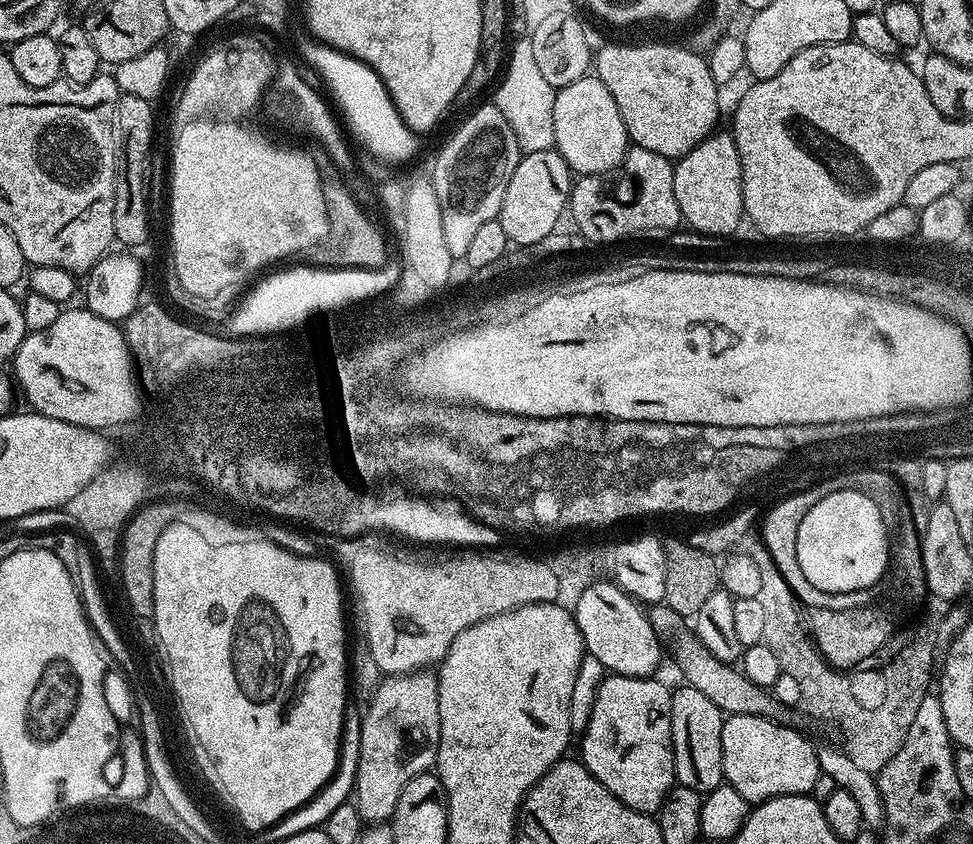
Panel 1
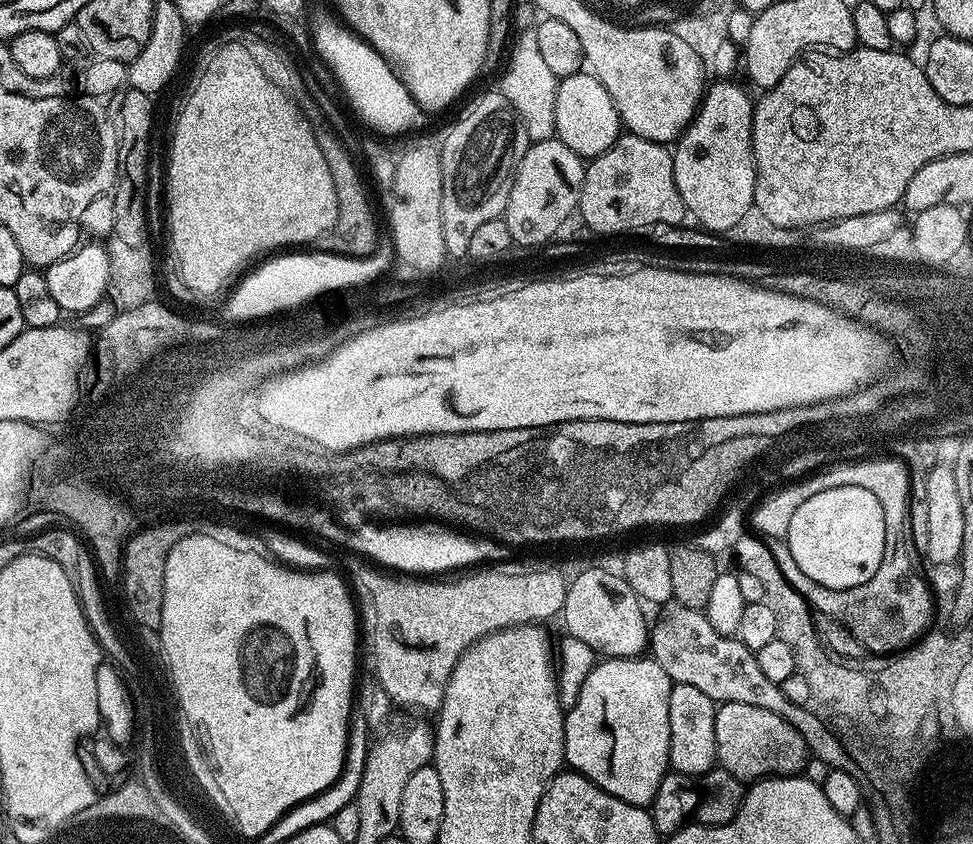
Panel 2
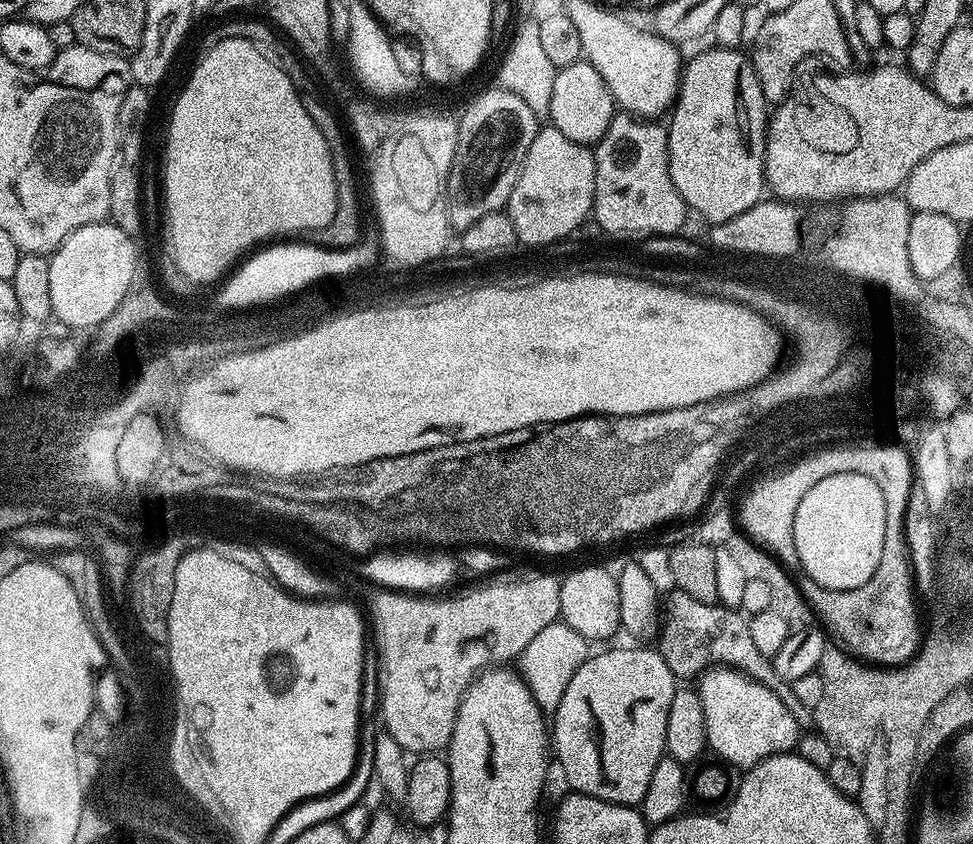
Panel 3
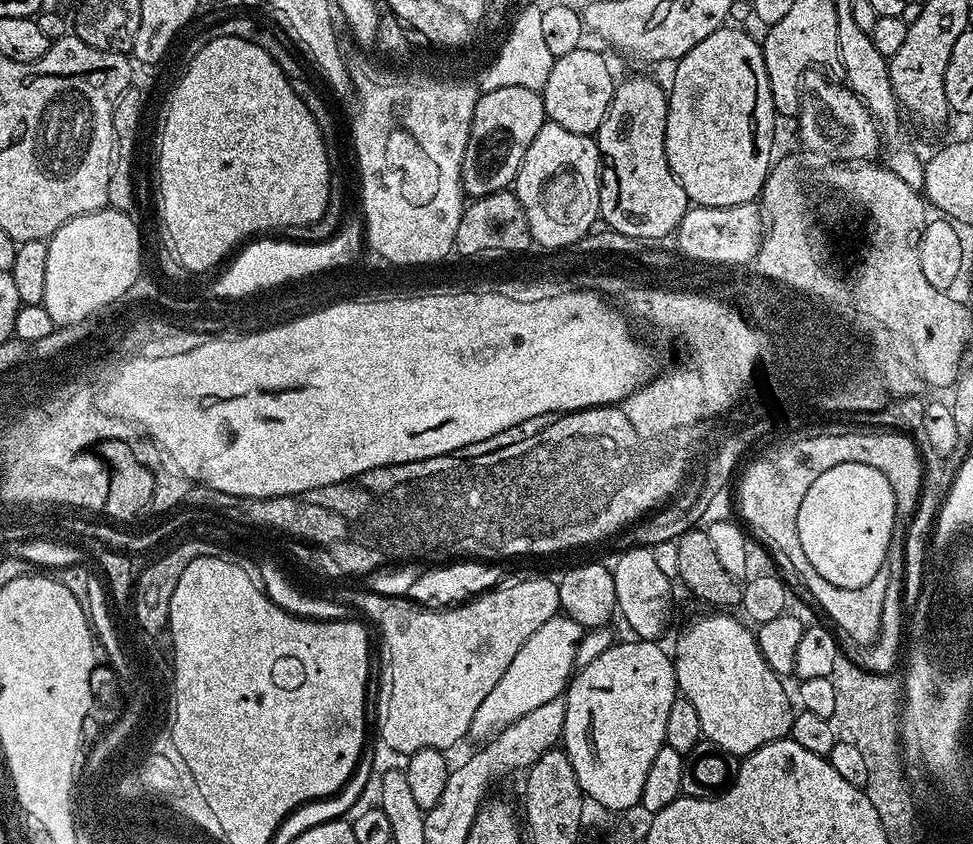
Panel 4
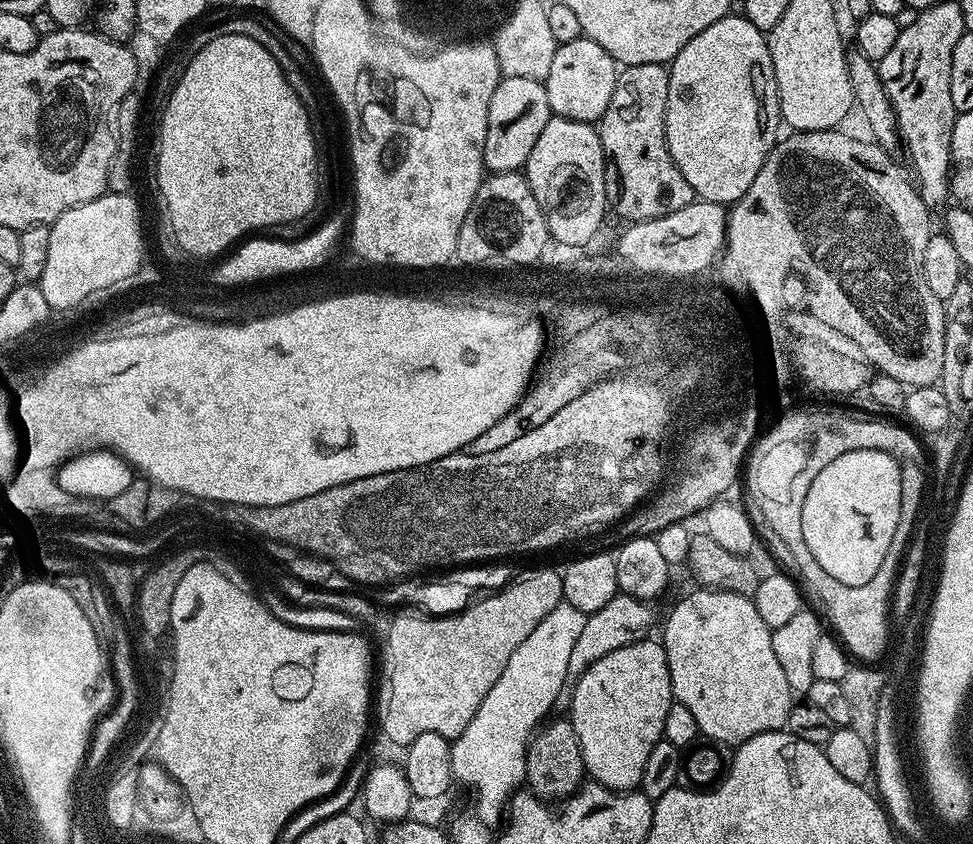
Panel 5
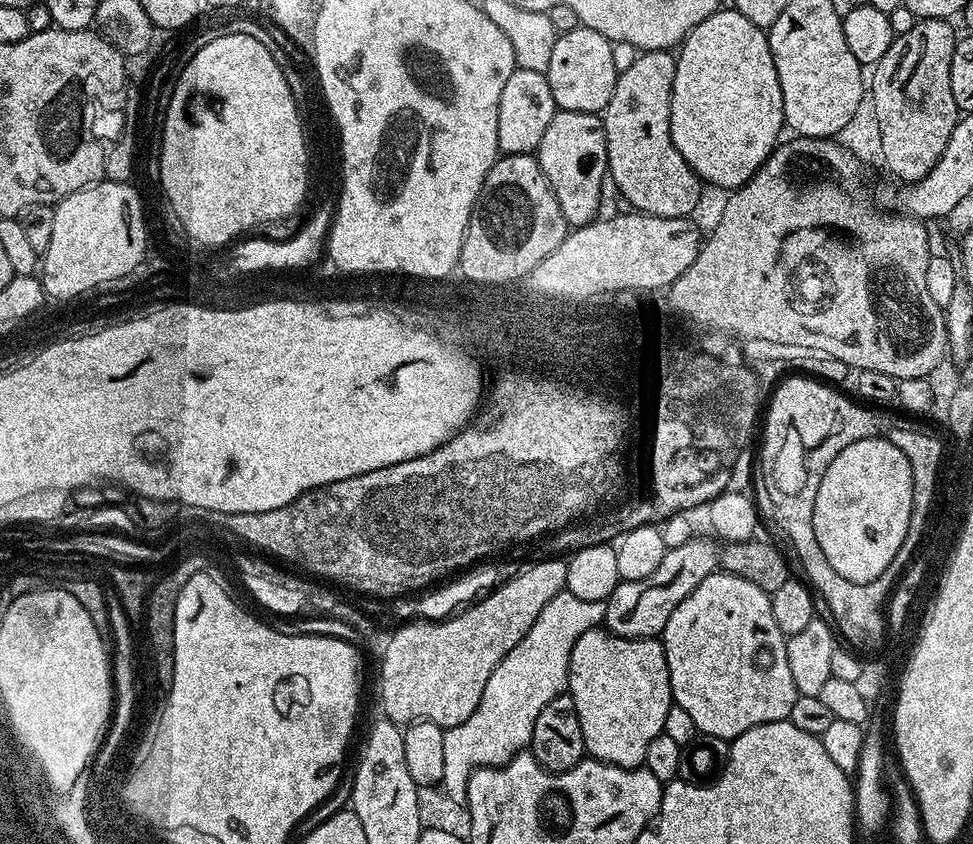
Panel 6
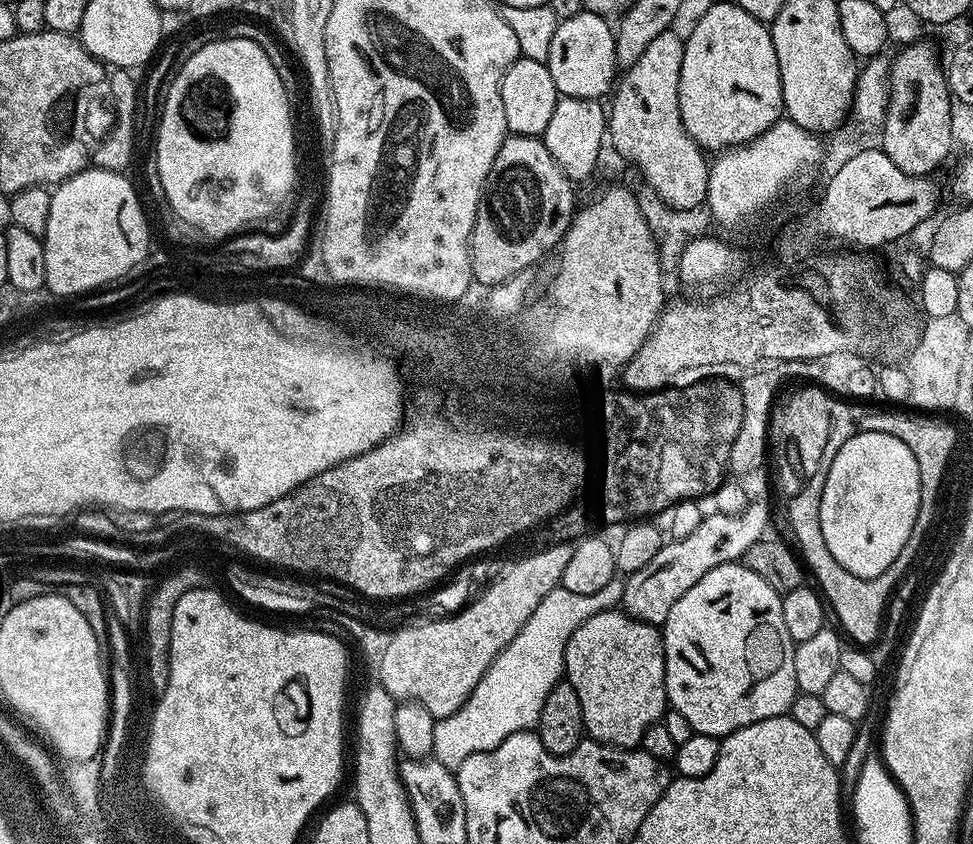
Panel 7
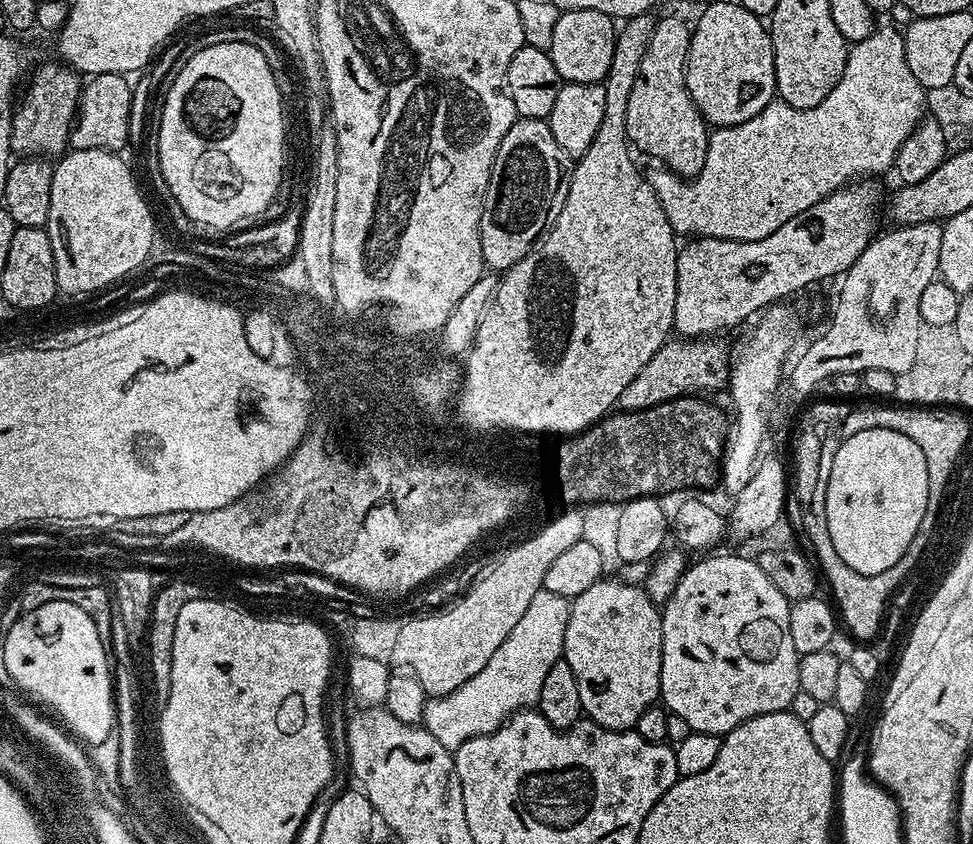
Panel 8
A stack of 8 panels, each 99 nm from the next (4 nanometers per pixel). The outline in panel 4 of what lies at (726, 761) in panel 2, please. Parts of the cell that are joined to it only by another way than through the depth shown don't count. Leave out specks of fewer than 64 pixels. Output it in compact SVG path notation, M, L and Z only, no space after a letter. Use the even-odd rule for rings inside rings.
M716 614L720 616L704 616L701 620L696 620L680 637L676 640L676 652L674 651L674 663L676 665L676 686L679 695L690 702L690 706L694 706L694 711L698 714L698 722L700 723L701 737L710 742L714 742L718 746L722 746L722 750L730 750L730 754L738 757L749 756L754 750L758 750L762 746L766 746L775 740L785 739L789 735L794 717L794 700L788 697L788 692L784 689L785 681L774 670L770 670L770 666L766 662L766 658L762 658L762 654L758 650L758 642L756 641L755 631L743 619L735 620L732 614Z

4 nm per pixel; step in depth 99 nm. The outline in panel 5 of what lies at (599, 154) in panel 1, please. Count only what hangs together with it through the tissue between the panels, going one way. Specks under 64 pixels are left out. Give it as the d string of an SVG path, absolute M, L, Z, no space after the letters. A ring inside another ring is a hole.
M577 38L559 45L550 74L542 81L552 114L587 124L600 121L606 114L606 106L610 106L610 94L614 94L617 75L616 61L598 46L598 42Z

